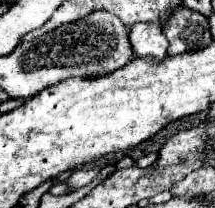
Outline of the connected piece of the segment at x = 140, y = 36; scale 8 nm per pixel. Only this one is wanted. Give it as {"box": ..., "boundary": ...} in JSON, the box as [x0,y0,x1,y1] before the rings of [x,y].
{"box":[130,24,168,62],"boundary":[[[138,24],[130,30],[130,44],[136,58],[154,58],[154,62],[162,62],[166,58],[168,40],[164,38],[160,26],[156,24]]]}

